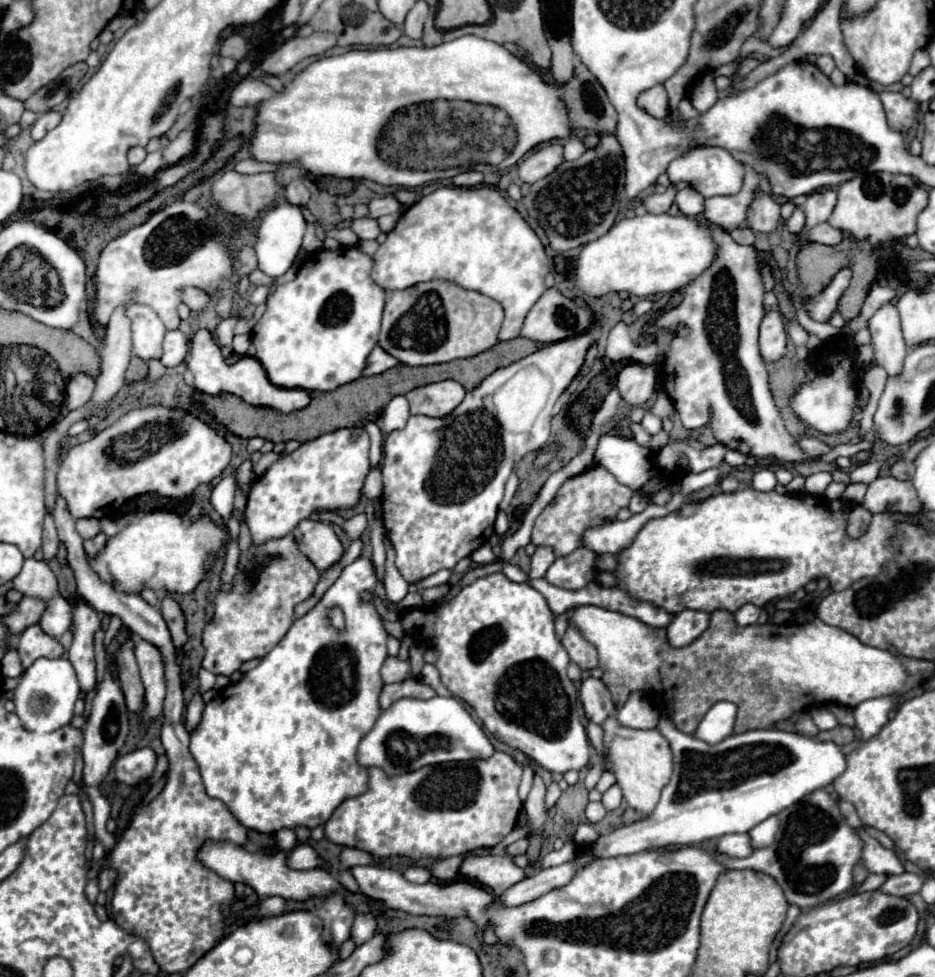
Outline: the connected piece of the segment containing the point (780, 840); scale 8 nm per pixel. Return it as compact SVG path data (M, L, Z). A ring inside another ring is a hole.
M817 789L793 807L781 811L779 821L781 827L769 847L755 849L753 855L745 859L719 855L721 863L725 863L727 869L753 869L771 875L781 885L787 901L799 909L817 907L849 893L855 885L853 871L863 863L863 839L841 815L839 803L825 789Z

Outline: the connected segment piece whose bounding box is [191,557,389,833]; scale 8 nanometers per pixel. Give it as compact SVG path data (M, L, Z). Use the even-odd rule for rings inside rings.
M357 557L351 565L343 567L341 575L337 577L337 581L325 591L325 595L321 597L321 601L303 617L299 617L293 627L285 633L285 637L259 661L257 667L249 669L247 673L243 673L243 677L233 683L227 685L225 689L221 689L217 693L217 697L213 701L209 701L203 709L203 717L201 723L197 725L197 729L191 733L191 755L195 757L199 769L201 769L201 777L207 789L209 797L221 799L227 809L231 811L231 815L245 827L245 829L255 829L261 833L277 833L281 829L295 829L295 827L317 827L321 823L327 821L327 817L331 817L331 813L345 801L351 797L359 797L367 791L367 781L369 781L369 773L365 767L361 767L357 763L357 747L361 743L361 739L373 729L377 717L381 715L381 707L377 703L379 693L383 689L383 679L381 679L381 667L385 663L385 659L389 657L387 653L387 629L383 625L383 619L377 611L377 607L373 605L373 601L365 601L361 599L363 591L375 593L375 585L377 585L377 575L375 575L375 567L371 563L371 559L367 557ZM339 607L343 611L345 617L345 629L335 629L331 625L329 619L329 611Z

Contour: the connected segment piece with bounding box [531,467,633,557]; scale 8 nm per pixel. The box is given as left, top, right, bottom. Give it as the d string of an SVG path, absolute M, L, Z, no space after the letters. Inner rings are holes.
M591 467L561 485L555 499L535 519L531 543L535 547L549 547L555 557L565 557L583 545L583 535L587 529L603 527L615 521L617 513L629 505L631 497L633 491L621 485L619 481L611 479L609 471L605 471L603 467Z

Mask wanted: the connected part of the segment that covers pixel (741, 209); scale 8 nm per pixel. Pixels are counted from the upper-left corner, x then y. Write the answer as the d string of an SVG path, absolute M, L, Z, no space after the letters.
M747 167L743 189L733 197L705 199L703 215L705 215L705 219L709 223L719 225L725 231L737 229L745 221L747 209L751 207L757 191L759 191L759 173L755 169L751 169L751 167Z

